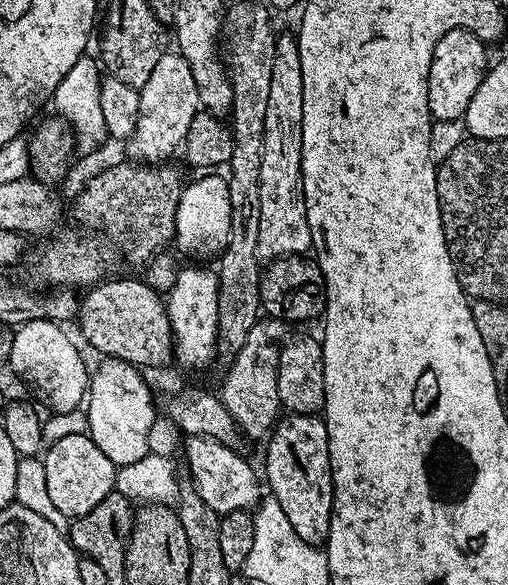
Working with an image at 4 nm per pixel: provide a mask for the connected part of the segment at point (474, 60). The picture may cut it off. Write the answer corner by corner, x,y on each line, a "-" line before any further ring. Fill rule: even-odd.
458,27
441,37
435,46
435,56
429,65
429,109
432,120
462,120
465,109
469,109
469,101
473,101
473,93
477,93
477,85
487,76
489,62
487,51
478,34

